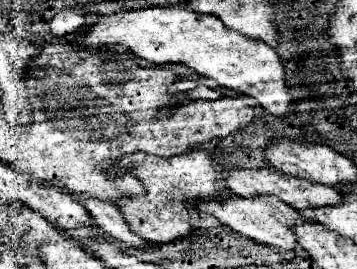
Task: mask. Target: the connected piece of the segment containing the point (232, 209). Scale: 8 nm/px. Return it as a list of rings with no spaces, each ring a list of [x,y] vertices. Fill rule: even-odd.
[[[230,197],[230,199],[208,199],[208,201],[196,201],[196,209],[214,215],[222,225],[232,227],[234,231],[268,245],[272,249],[294,249],[296,247],[296,233],[292,229],[292,223],[296,217],[302,217],[296,209],[282,203],[278,197],[256,197],[256,199],[244,199],[244,197]]]

